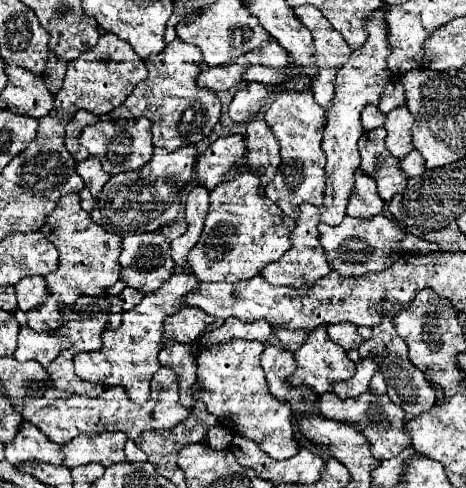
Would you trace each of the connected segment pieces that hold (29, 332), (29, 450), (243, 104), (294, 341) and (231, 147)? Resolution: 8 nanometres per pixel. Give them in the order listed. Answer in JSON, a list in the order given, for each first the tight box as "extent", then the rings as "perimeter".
[{"extent":[13,327,69,367],"perimeter":[[[21,327],[19,331],[19,341],[17,341],[17,351],[13,357],[17,361],[39,361],[43,367],[47,367],[61,349],[69,347],[69,343],[61,343],[57,337],[49,337],[49,333],[37,333],[31,327]]]},{"extent":[5,421,63,465],"perimeter":[[[23,421],[17,437],[5,445],[5,457],[13,465],[21,465],[25,461],[63,465],[61,445],[51,443],[39,429],[35,429],[35,425],[27,421]]]},{"extent":[229,83,275,123],"perimeter":[[[249,83],[245,89],[239,89],[229,105],[229,117],[237,123],[249,121],[269,97],[269,91],[275,87],[265,87],[263,83]]]},{"extent":[275,329,305,351],"perimeter":[[[277,329],[275,335],[279,339],[279,343],[289,349],[289,351],[295,351],[299,349],[299,345],[305,341],[305,329],[297,329],[297,331],[287,331],[287,329]]]},{"extent":[195,135,245,189],"perimeter":[[[243,135],[219,137],[213,141],[203,155],[199,155],[195,171],[197,181],[205,189],[215,189],[231,169],[245,165],[245,143]]]}]

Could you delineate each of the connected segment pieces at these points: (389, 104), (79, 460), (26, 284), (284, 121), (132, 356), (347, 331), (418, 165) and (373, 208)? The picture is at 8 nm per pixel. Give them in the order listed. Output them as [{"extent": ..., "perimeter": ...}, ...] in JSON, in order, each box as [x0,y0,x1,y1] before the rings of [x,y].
[{"extent":[379,81,405,113],"perimeter":[[[395,81],[395,83],[389,83],[389,85],[385,87],[385,93],[383,93],[381,103],[379,103],[379,109],[385,111],[385,113],[389,113],[389,111],[395,109],[397,105],[403,105],[403,101],[405,101],[403,85],[401,85],[399,81]]]},{"extent":[63,431,127,469],"perimeter":[[[117,431],[117,433],[99,433],[99,435],[79,435],[77,439],[69,441],[67,445],[63,445],[63,457],[65,457],[65,467],[73,469],[79,465],[87,465],[87,463],[103,463],[105,467],[115,465],[115,463],[123,463],[125,461],[125,447],[127,435]]]},{"extent":[17,277,49,311],"perimeter":[[[23,277],[17,285],[17,303],[21,311],[31,311],[37,305],[43,305],[49,299],[49,287],[45,285],[45,277]]]},{"extent":[265,91,325,219],"perimeter":[[[285,91],[281,93],[265,113],[265,121],[281,147],[281,165],[275,179],[265,187],[267,197],[291,219],[297,219],[299,205],[321,205],[325,189],[325,153],[321,149],[325,111],[315,103],[311,91]]]},{"extent":[75,273,199,405],"perimeter":[[[173,273],[161,289],[147,293],[139,305],[123,313],[123,323],[119,329],[103,331],[101,351],[75,355],[75,373],[85,381],[101,383],[107,387],[121,385],[137,405],[145,405],[149,399],[149,381],[161,367],[157,355],[163,347],[163,321],[183,307],[185,293],[191,293],[191,289],[197,285],[199,281],[193,277],[193,273]]]},{"extent":[329,323,363,349],"perimeter":[[[339,323],[339,325],[329,325],[329,339],[339,343],[343,349],[359,347],[363,337],[357,333],[357,327],[351,323]]]},{"extent":[399,149,425,177],"perimeter":[[[413,149],[407,157],[403,157],[399,161],[399,165],[409,177],[421,177],[425,173],[425,159],[421,157],[421,153],[417,149]]]},{"extent":[347,169,383,217],"perimeter":[[[357,169],[355,173],[355,187],[353,187],[353,193],[349,197],[349,205],[347,205],[347,215],[351,217],[373,217],[377,213],[383,211],[383,201],[377,193],[377,185],[375,181],[361,173],[361,169]]]}]

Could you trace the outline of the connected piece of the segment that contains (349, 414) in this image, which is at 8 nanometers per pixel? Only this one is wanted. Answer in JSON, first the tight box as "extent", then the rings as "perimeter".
{"extent":[319,391,411,459],"perimeter":[[[365,391],[361,397],[339,399],[335,393],[325,393],[319,399],[319,411],[327,419],[359,423],[361,433],[371,443],[371,453],[377,459],[391,459],[391,457],[399,455],[407,445],[411,445],[409,435],[405,433],[405,427],[403,427],[405,411],[403,411],[401,405],[395,405],[387,395],[375,395],[375,393]]]}

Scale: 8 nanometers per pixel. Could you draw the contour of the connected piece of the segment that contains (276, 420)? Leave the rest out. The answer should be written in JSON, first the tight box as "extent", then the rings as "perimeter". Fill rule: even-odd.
{"extent":[197,339,297,459],"perimeter":[[[233,339],[217,349],[207,349],[197,359],[197,369],[203,369],[203,385],[219,385],[219,399],[203,399],[207,411],[219,417],[219,423],[229,431],[253,439],[265,453],[273,459],[289,459],[297,453],[293,425],[291,425],[291,405],[275,399],[265,383],[265,373],[259,365],[259,355],[265,345],[259,341]],[[235,405],[235,417],[233,417]]]}

